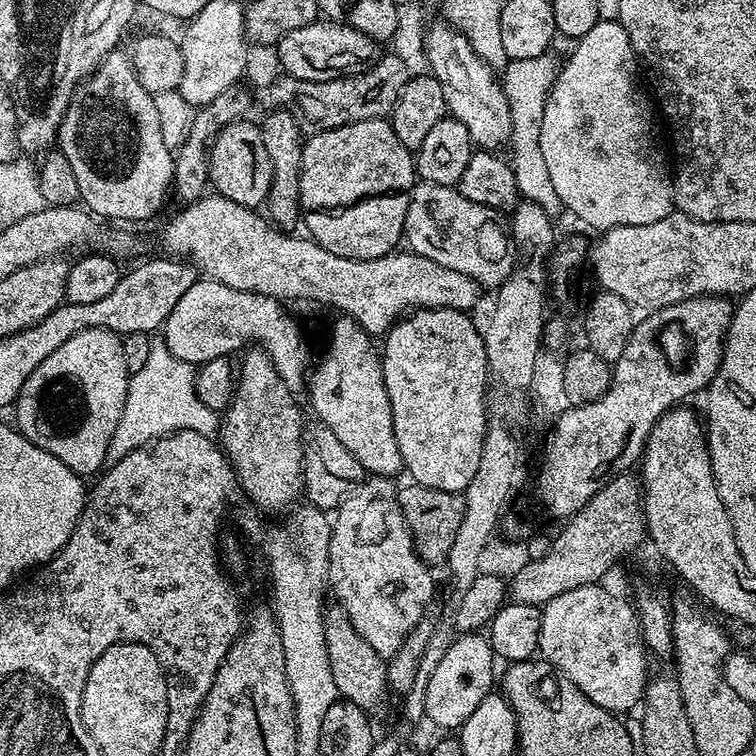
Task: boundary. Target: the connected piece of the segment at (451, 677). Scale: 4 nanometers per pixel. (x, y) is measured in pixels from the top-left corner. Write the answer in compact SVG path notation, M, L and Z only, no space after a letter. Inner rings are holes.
M475 632L457 635L430 676L424 698L424 716L432 719L440 728L460 729L466 718L478 710L482 698L493 691L492 675L496 672L496 664L498 657L487 635Z

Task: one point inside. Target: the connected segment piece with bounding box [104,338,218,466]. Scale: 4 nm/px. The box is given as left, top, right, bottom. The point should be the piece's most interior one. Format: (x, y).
(161, 399)

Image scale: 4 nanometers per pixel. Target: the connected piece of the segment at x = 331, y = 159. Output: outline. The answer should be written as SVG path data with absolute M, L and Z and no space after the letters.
M387 119L354 122L337 128L325 128L303 141L304 153L300 163L300 207L304 212L313 212L324 208L336 210L336 204L344 204L350 200L378 200L390 196L390 188L415 186L418 183L416 162L413 149L402 146L398 142L398 134L394 134L391 123Z

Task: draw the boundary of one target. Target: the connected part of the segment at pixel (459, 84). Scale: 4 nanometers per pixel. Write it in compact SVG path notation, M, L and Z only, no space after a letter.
M447 22L427 29L425 47L427 67L444 87L447 115L466 126L477 149L500 150L503 144L505 147L512 138L512 115L501 77L475 52L463 33Z

